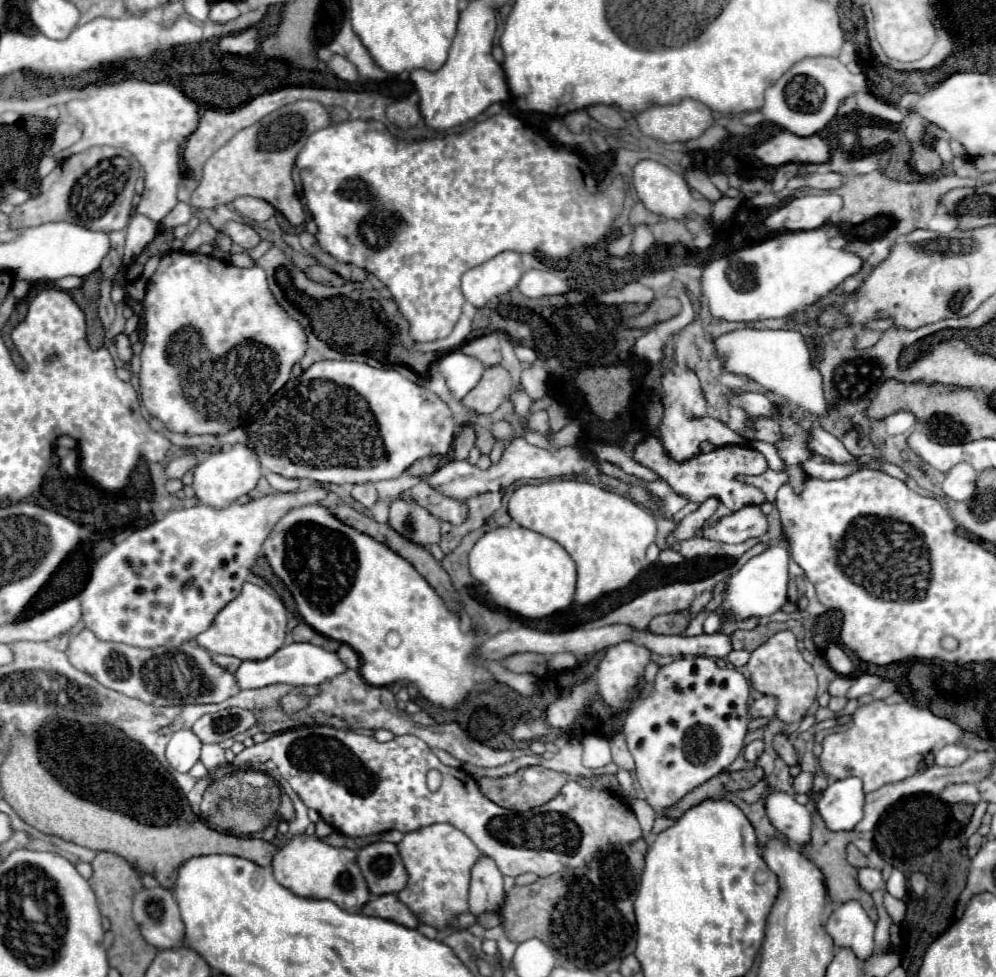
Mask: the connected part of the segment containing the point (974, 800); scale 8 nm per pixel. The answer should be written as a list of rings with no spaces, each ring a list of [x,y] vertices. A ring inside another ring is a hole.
[[[961,783],[961,785],[947,785],[945,791],[939,795],[943,801],[947,803],[971,803],[977,805],[979,799],[979,791],[975,785],[971,783]]]

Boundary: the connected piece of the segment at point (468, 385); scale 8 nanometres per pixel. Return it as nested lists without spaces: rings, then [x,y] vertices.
[[[451,351],[437,361],[437,367],[447,383],[447,389],[455,399],[463,399],[481,379],[485,367],[459,351]]]

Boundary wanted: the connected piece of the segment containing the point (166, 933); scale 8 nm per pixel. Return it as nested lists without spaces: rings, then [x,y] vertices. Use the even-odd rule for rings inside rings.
[[[163,887],[141,889],[133,901],[133,919],[149,945],[161,951],[167,947],[183,947],[185,927],[171,891]]]

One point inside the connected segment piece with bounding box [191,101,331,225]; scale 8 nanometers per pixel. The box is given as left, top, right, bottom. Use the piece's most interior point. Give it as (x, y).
(257, 162)

